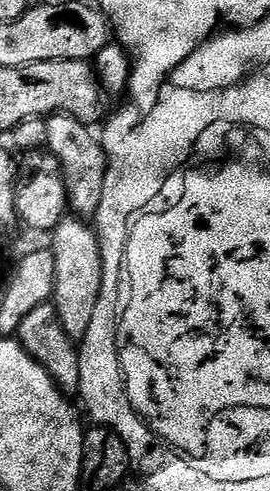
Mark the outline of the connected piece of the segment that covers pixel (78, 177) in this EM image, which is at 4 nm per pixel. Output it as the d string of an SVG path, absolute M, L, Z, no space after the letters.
M51 113L45 118L47 123L48 139L45 148L57 158L66 172L66 188L70 190L70 209L79 218L90 219L97 214L106 178L108 176L108 158L101 140L89 129L86 121L68 113Z

